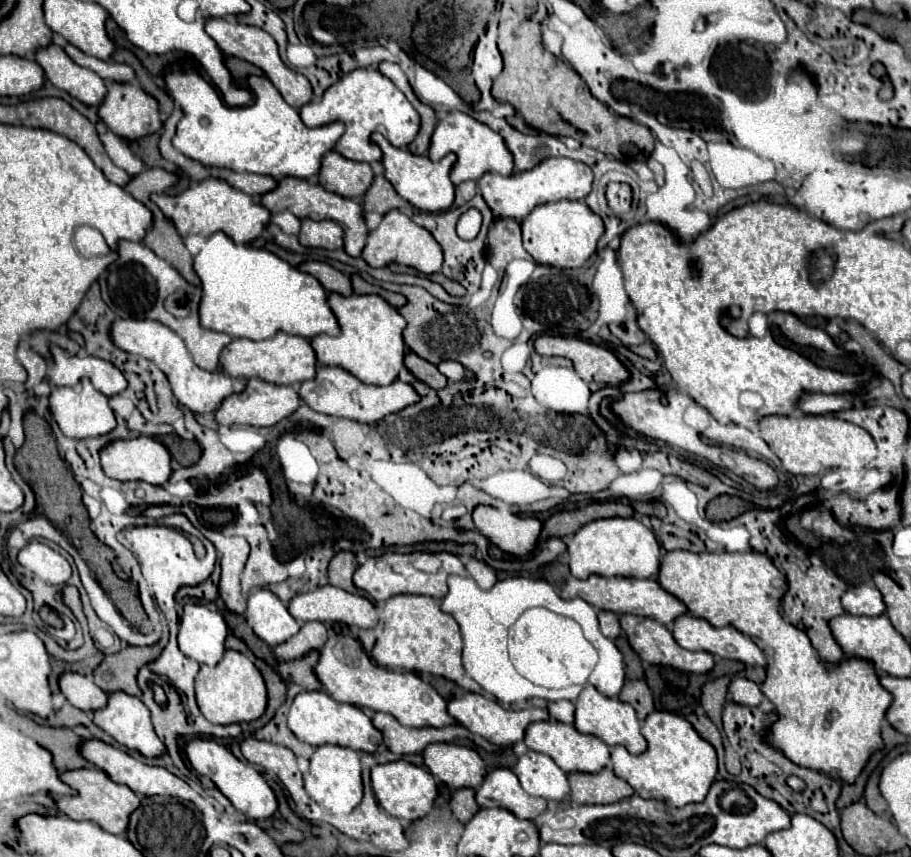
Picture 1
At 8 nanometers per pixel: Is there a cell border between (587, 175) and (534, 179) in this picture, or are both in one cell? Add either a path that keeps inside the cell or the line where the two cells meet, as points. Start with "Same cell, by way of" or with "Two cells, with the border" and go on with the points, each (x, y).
Same cell, by way of (575, 184), (539, 188)

